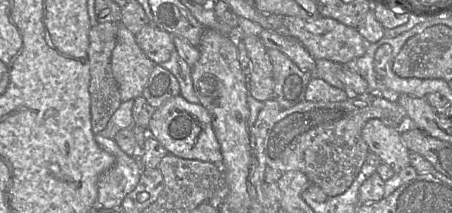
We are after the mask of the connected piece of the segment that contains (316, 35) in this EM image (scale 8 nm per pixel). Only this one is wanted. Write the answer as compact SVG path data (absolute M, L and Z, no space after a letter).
M283 16L283 27L290 36L298 40L308 50L315 60L326 59L340 64L350 63L363 56L371 44L362 37L357 28L323 16L316 18Z

